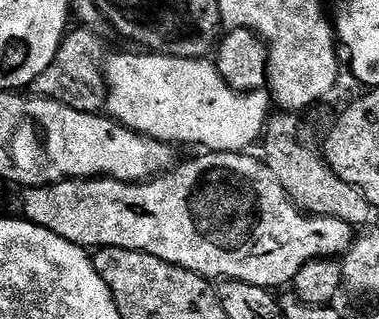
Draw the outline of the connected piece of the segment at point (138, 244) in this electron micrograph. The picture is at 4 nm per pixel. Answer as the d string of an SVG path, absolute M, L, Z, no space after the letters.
M220 151L202 152L202 157L197 157L194 161L189 161L186 165L178 164L169 170L168 173L154 177L151 181L138 181L130 183L127 181L117 181L113 177L82 177L75 181L60 181L54 185L42 185L40 187L29 187L24 190L21 197L24 220L35 223L71 243L84 247L86 250L93 251L98 247L119 247L120 249L130 249L139 251L147 255L155 255L172 265L178 265L184 269L195 271L201 277L210 279L220 279L221 281L242 281L251 283L255 287L263 287L270 291L277 291L280 285L288 286L299 275L299 271L309 261L318 259L337 259L344 255L354 243L354 226L343 223L343 219L331 219L330 217L315 217L308 213L302 213L293 200L283 191L283 183L275 179L272 169L265 164L260 156L249 157L248 152L223 153Z

